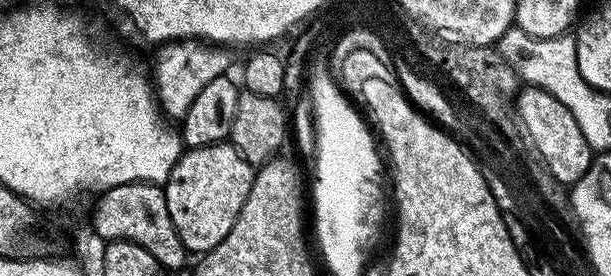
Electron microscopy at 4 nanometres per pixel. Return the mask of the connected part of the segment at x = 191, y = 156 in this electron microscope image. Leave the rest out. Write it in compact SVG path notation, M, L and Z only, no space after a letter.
M229 142L183 151L172 174L166 179L164 191L172 226L176 226L176 234L180 234L180 242L184 242L187 253L205 254L216 246L220 246L220 242L224 242L228 230L232 230L232 226L248 198L248 190L252 190L255 171L255 165L248 163Z

